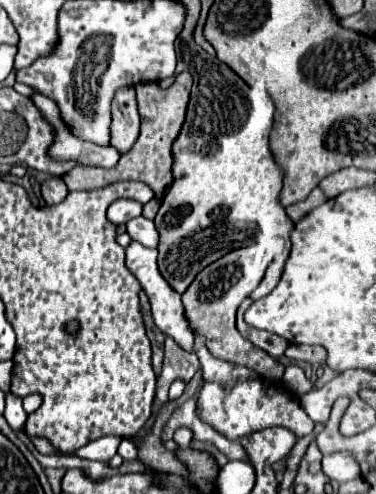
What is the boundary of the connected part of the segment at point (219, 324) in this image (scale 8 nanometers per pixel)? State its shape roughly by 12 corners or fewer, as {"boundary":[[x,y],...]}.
{"boundary":[[230,251],[182,293],[214,357],[278,383],[284,365],[236,329],[270,259]]}

